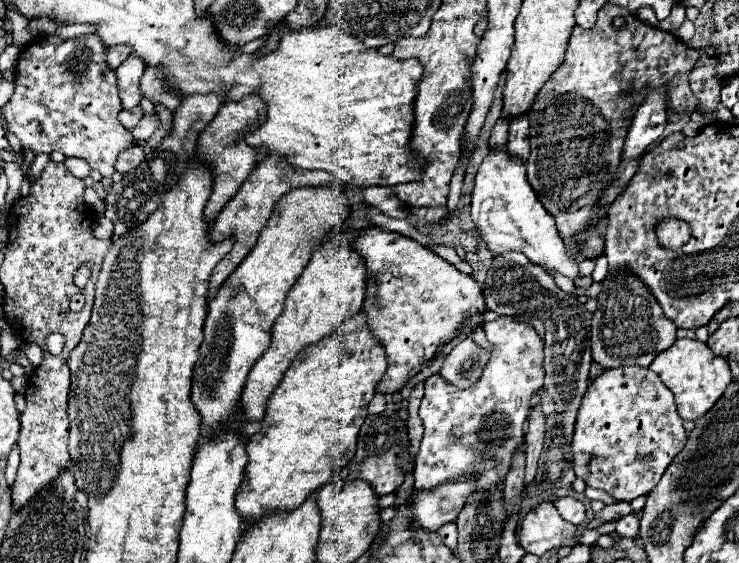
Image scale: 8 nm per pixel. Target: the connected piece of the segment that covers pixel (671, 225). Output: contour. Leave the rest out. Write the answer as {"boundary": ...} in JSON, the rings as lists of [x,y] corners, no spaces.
{"boundary":[[[669,218],[665,222],[659,222],[657,224],[657,238],[659,238],[659,244],[667,250],[677,250],[681,248],[683,244],[689,242],[691,238],[691,228],[683,222],[683,220],[677,220],[677,218]]]}

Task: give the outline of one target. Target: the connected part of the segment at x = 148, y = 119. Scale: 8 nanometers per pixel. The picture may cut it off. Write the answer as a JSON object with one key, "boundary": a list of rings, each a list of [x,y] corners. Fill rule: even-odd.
{"boundary":[[[155,112],[149,114],[149,116],[143,116],[143,120],[137,124],[137,128],[133,128],[135,142],[143,142],[143,140],[147,140],[159,126],[161,126],[161,120],[159,120],[159,116],[157,116]]]}

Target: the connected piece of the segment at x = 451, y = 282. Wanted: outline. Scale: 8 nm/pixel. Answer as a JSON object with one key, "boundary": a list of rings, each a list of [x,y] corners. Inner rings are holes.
{"boundary":[[[375,226],[361,232],[351,246],[367,264],[369,296],[363,302],[363,310],[367,312],[371,332],[385,346],[389,362],[383,380],[377,384],[377,392],[399,392],[409,378],[421,372],[423,366],[459,334],[469,320],[469,332],[485,324],[483,314],[487,306],[481,284],[413,238],[397,232],[385,232]]]}

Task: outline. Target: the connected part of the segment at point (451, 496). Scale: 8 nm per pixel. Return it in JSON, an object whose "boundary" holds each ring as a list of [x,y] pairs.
{"boundary":[[[463,472],[457,478],[437,486],[433,492],[419,492],[413,496],[413,524],[427,532],[439,530],[443,524],[455,522],[467,498],[475,492],[475,474]]]}

